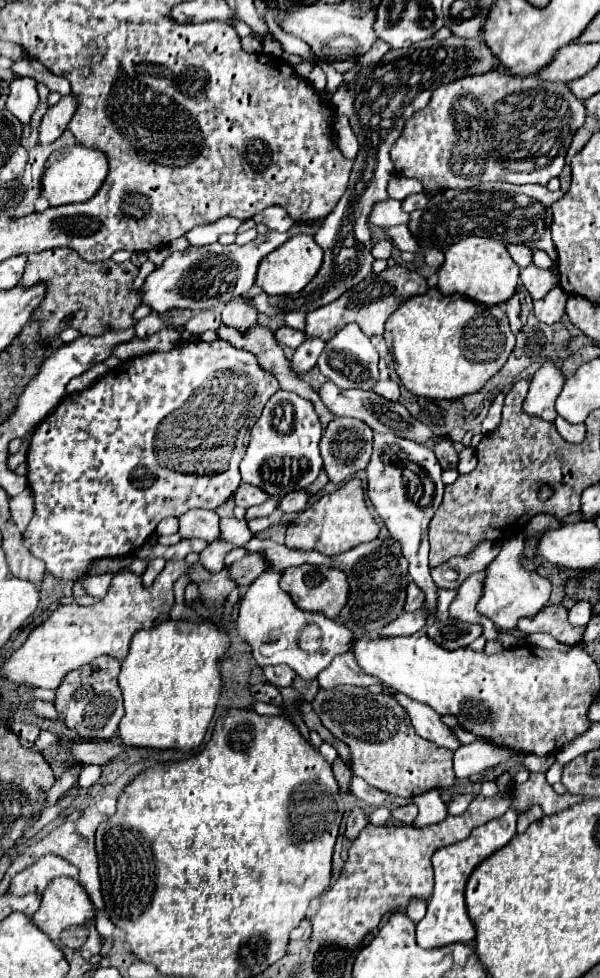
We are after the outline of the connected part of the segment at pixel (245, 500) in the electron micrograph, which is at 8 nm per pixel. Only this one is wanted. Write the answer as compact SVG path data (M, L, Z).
M242 484L236 494L234 494L234 502L242 508L250 508L250 506L256 506L256 504L262 504L266 502L270 496L262 490L262 488L252 488L250 484Z

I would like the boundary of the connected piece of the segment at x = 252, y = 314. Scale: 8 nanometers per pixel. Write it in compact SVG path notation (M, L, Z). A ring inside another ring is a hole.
M250 294L238 296L236 300L230 300L224 304L222 310L222 322L234 328L240 328L242 332L248 330L252 324L256 324L258 310L250 306Z

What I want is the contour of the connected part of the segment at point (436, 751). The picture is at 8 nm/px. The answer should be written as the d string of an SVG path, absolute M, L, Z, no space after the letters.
M336 686L332 690L320 690L312 706L316 714L320 716L322 724L344 744L350 746L352 752L352 774L364 778L368 784L396 796L412 798L418 794L424 794L434 788L452 786L456 782L454 770L452 770L452 752L446 748L436 748L436 744L420 738L410 722L410 716L404 708L400 708L398 700L394 700L388 694L372 694L368 688L360 686Z

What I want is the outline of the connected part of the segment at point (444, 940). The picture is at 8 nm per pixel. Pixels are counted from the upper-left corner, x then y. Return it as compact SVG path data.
M508 810L504 816L474 828L464 842L438 848L432 854L434 892L428 900L426 916L416 924L416 940L422 948L436 948L436 946L454 944L454 942L468 944L474 940L474 926L470 922L470 916L466 912L466 902L464 902L464 888L466 888L468 876L482 860L486 860L490 854L494 854L496 850L500 850L512 840L512 836L516 834L516 820L518 820L518 814Z

